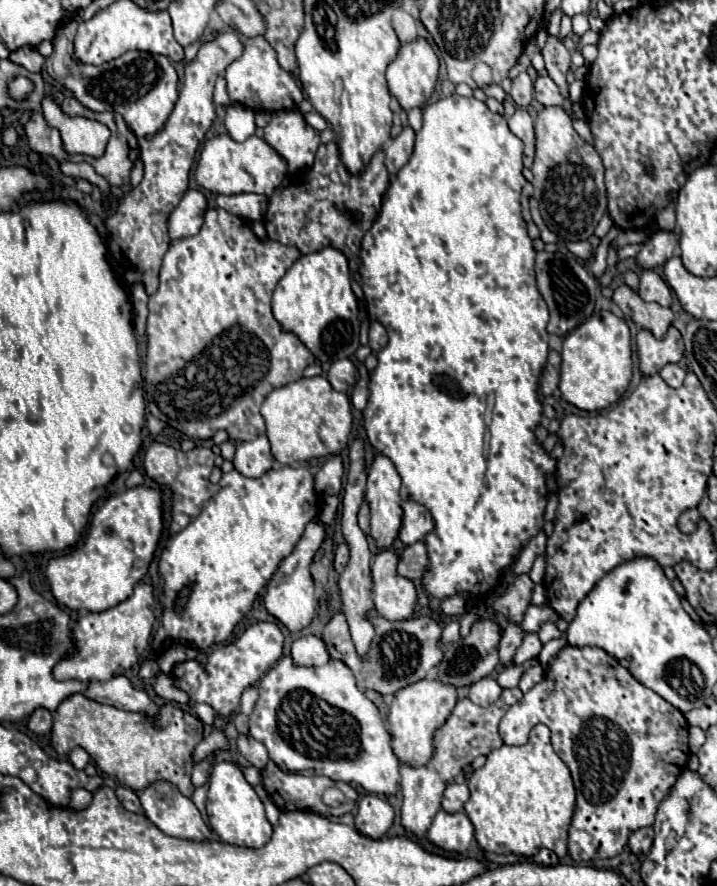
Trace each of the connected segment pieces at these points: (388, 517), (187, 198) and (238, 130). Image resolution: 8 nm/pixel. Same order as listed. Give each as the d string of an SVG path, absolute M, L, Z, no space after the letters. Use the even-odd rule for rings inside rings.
M376 453L368 463L368 485L366 485L366 501L370 507L370 535L378 543L378 547L390 547L396 541L396 531L400 531L400 475L394 469L394 463Z
M186 191L176 209L168 215L168 235L170 239L184 239L196 235L204 223L206 199L200 191Z
M230 105L226 113L226 129L230 137L236 141L248 139L256 131L254 111L248 111L246 107L240 107L240 105Z

